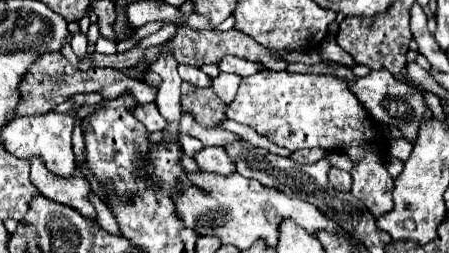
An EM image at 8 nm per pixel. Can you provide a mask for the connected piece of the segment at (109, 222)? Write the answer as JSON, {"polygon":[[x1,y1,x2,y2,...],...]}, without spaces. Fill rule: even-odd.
{"polygon":[[91,191,89,198,92,205,96,209,98,224,112,234,121,234,115,218,107,206,96,196,93,191]]}

